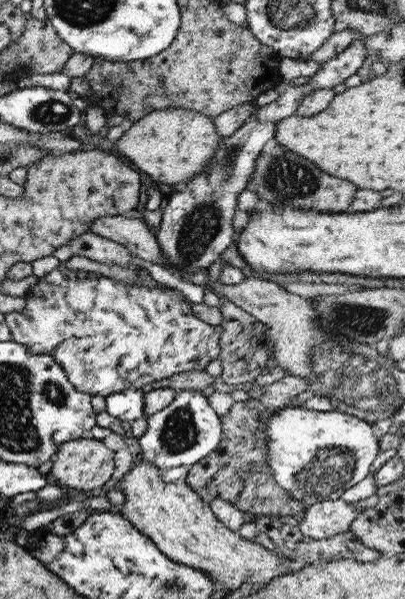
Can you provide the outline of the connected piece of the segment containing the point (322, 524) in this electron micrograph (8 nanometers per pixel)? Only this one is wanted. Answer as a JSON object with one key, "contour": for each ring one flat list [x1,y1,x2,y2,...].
{"contour":[[340,498,335,500,326,500,311,506,308,506,304,512,302,520,297,523,300,533,306,537,315,540,326,539,333,535,344,533,349,530,350,522,364,509,359,509,351,503,344,502]]}

